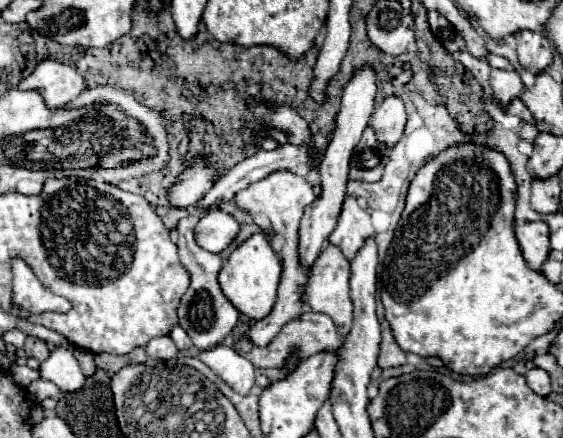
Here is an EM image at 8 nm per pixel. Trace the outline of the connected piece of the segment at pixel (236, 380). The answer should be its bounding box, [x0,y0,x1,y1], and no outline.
[199,346,255,394]

